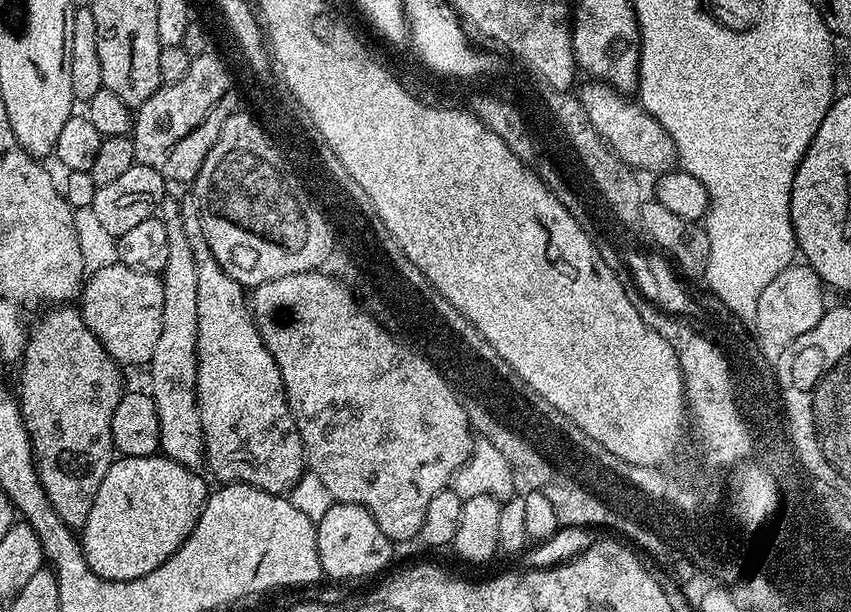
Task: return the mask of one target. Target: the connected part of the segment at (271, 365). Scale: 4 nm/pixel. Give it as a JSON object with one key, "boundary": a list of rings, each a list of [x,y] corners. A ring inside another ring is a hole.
{"boundary":[[[195,195],[179,197],[180,217],[184,219],[186,238],[194,250],[198,266],[198,346],[196,358],[200,362],[200,378],[196,401],[200,407],[200,421],[204,435],[206,468],[220,479],[221,485],[249,484],[275,496],[291,493],[306,471],[304,443],[284,393],[278,362],[270,354],[256,320],[252,317],[250,296],[243,284],[238,283],[214,258],[206,242],[204,224],[200,220],[200,201]]]}

